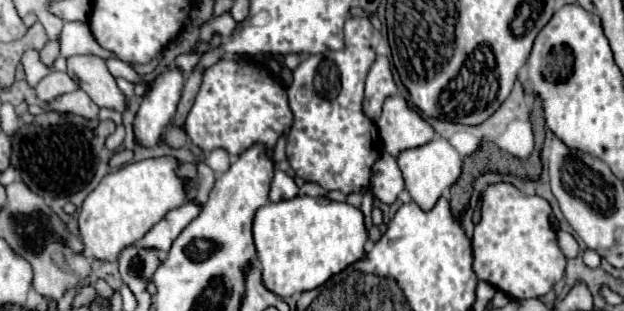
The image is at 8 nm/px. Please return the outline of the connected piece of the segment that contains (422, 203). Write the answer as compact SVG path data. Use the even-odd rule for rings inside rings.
M434 139L424 147L402 151L398 157L398 167L414 203L422 211L430 211L436 205L436 201L444 195L444 191L448 191L458 181L462 173L462 155L446 139Z

